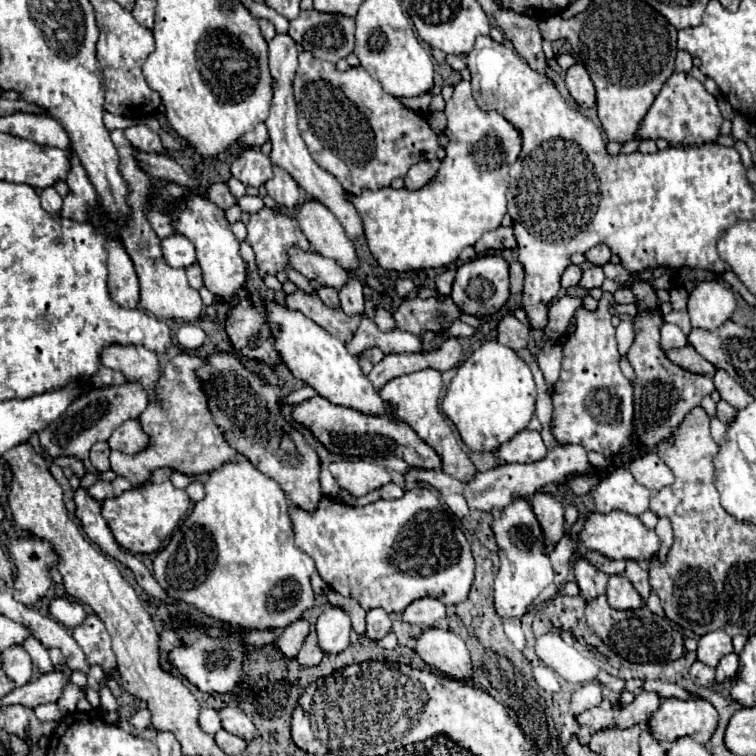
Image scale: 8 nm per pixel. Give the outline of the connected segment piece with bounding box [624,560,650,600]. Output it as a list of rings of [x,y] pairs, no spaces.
[[[628,560],[628,562],[626,562],[626,572],[624,572],[624,576],[634,584],[634,588],[638,590],[638,594],[646,600],[646,598],[648,598],[648,594],[650,594],[648,572],[646,572],[646,570],[642,570],[642,568],[638,566],[638,562]]]

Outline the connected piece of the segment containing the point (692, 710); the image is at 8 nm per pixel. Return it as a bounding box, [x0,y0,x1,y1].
[648,698,718,744]

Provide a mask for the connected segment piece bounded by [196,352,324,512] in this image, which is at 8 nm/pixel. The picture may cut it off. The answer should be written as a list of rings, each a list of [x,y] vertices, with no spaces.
[[[236,352],[210,356],[206,366],[196,374],[204,380],[214,420],[220,424],[228,444],[244,454],[262,474],[276,480],[292,504],[314,512],[324,498],[320,486],[320,460],[310,444],[306,444],[304,436],[280,418],[280,390],[266,386],[254,376]]]

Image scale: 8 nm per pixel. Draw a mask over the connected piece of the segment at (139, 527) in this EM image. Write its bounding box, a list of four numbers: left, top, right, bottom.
[102,470,190,554]

